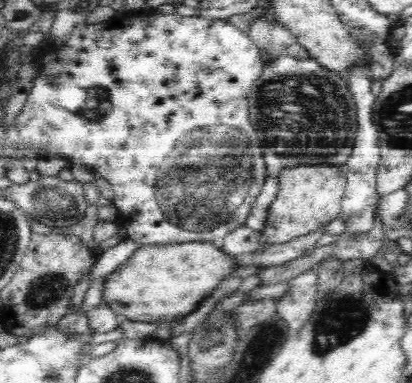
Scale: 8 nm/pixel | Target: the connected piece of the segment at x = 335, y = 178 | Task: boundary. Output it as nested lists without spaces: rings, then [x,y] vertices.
[[[298,165],[284,168],[279,174],[278,196],[274,198],[269,206],[265,225],[260,233],[268,245],[286,244],[296,237],[304,236],[318,227],[326,226],[334,218],[338,218],[341,213],[341,204],[345,196],[347,176],[342,171],[340,165]]]

